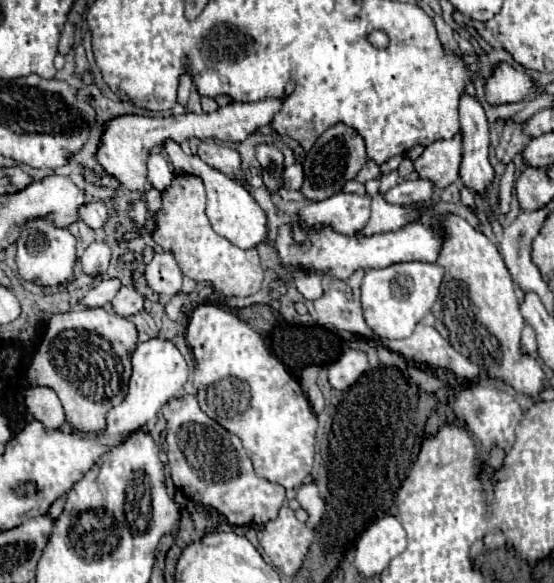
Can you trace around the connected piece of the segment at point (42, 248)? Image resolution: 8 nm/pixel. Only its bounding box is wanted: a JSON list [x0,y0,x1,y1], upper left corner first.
[16,218,76,286]

